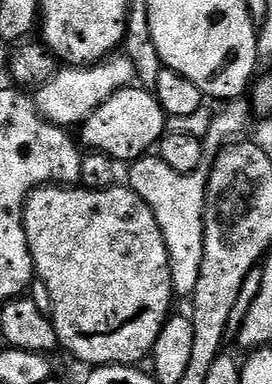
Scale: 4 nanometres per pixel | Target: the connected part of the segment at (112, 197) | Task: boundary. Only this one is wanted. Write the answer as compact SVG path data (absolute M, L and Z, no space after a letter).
M59 184L43 186L28 194L28 201L24 205L24 230L30 247L30 255L34 266L35 276L44 284L48 297L52 300L50 316L52 326L56 329L56 339L61 346L65 345L80 361L85 361L88 367L101 365L131 365L141 364L140 360L147 358L152 352L154 343L162 331L165 321L170 316L174 294L172 292L172 272L168 266L168 248L166 239L154 219L154 211L130 187L113 187L106 191L87 190L83 187L61 187Z

